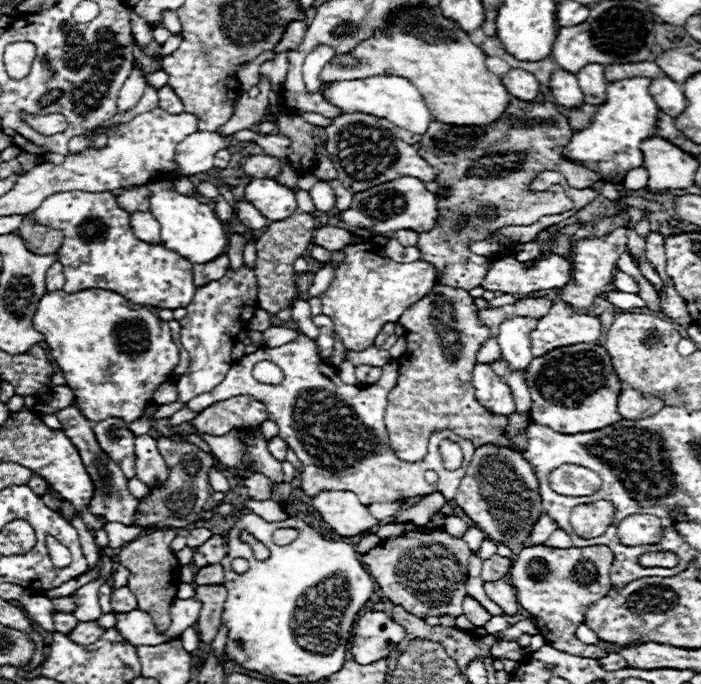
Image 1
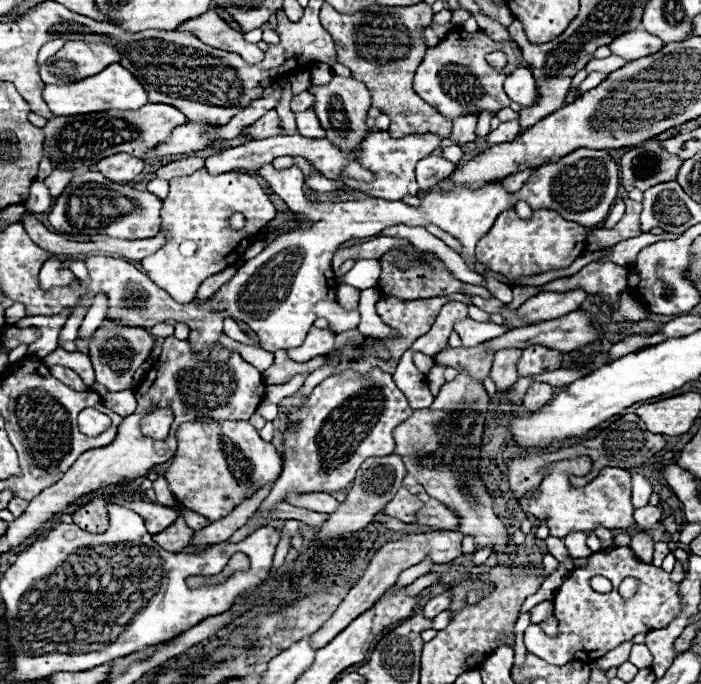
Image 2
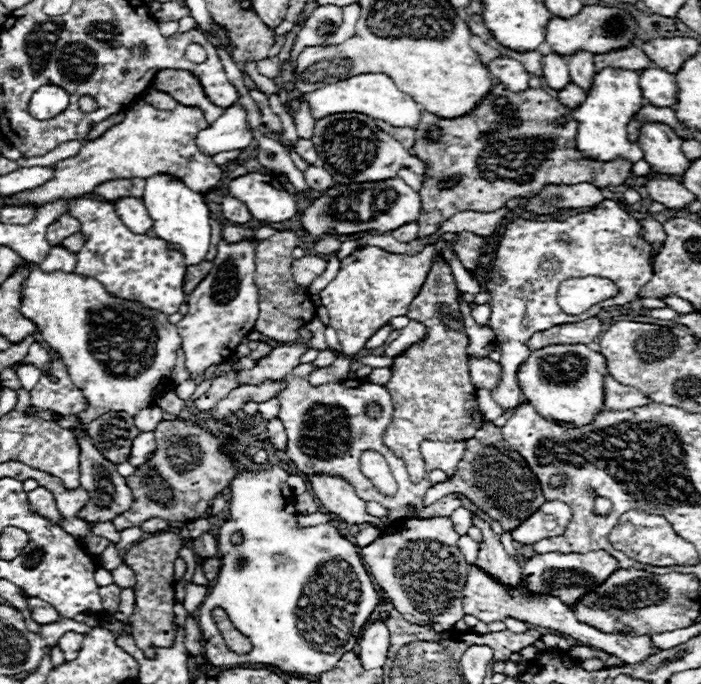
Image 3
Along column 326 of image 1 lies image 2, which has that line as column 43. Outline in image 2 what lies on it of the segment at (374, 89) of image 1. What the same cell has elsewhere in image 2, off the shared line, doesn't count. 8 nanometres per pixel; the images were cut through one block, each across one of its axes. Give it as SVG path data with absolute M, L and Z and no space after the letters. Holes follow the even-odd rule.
M110 64L96 76L88 76L72 84L62 84L62 86L46 84L46 88L42 90L42 98L56 116L74 116L74 114L104 112L104 110L138 110L148 102L142 84L120 64Z

